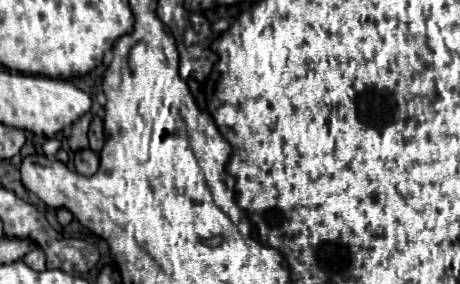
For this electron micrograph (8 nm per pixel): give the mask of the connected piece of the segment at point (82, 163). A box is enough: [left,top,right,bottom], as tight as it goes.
[74,150,98,176]

